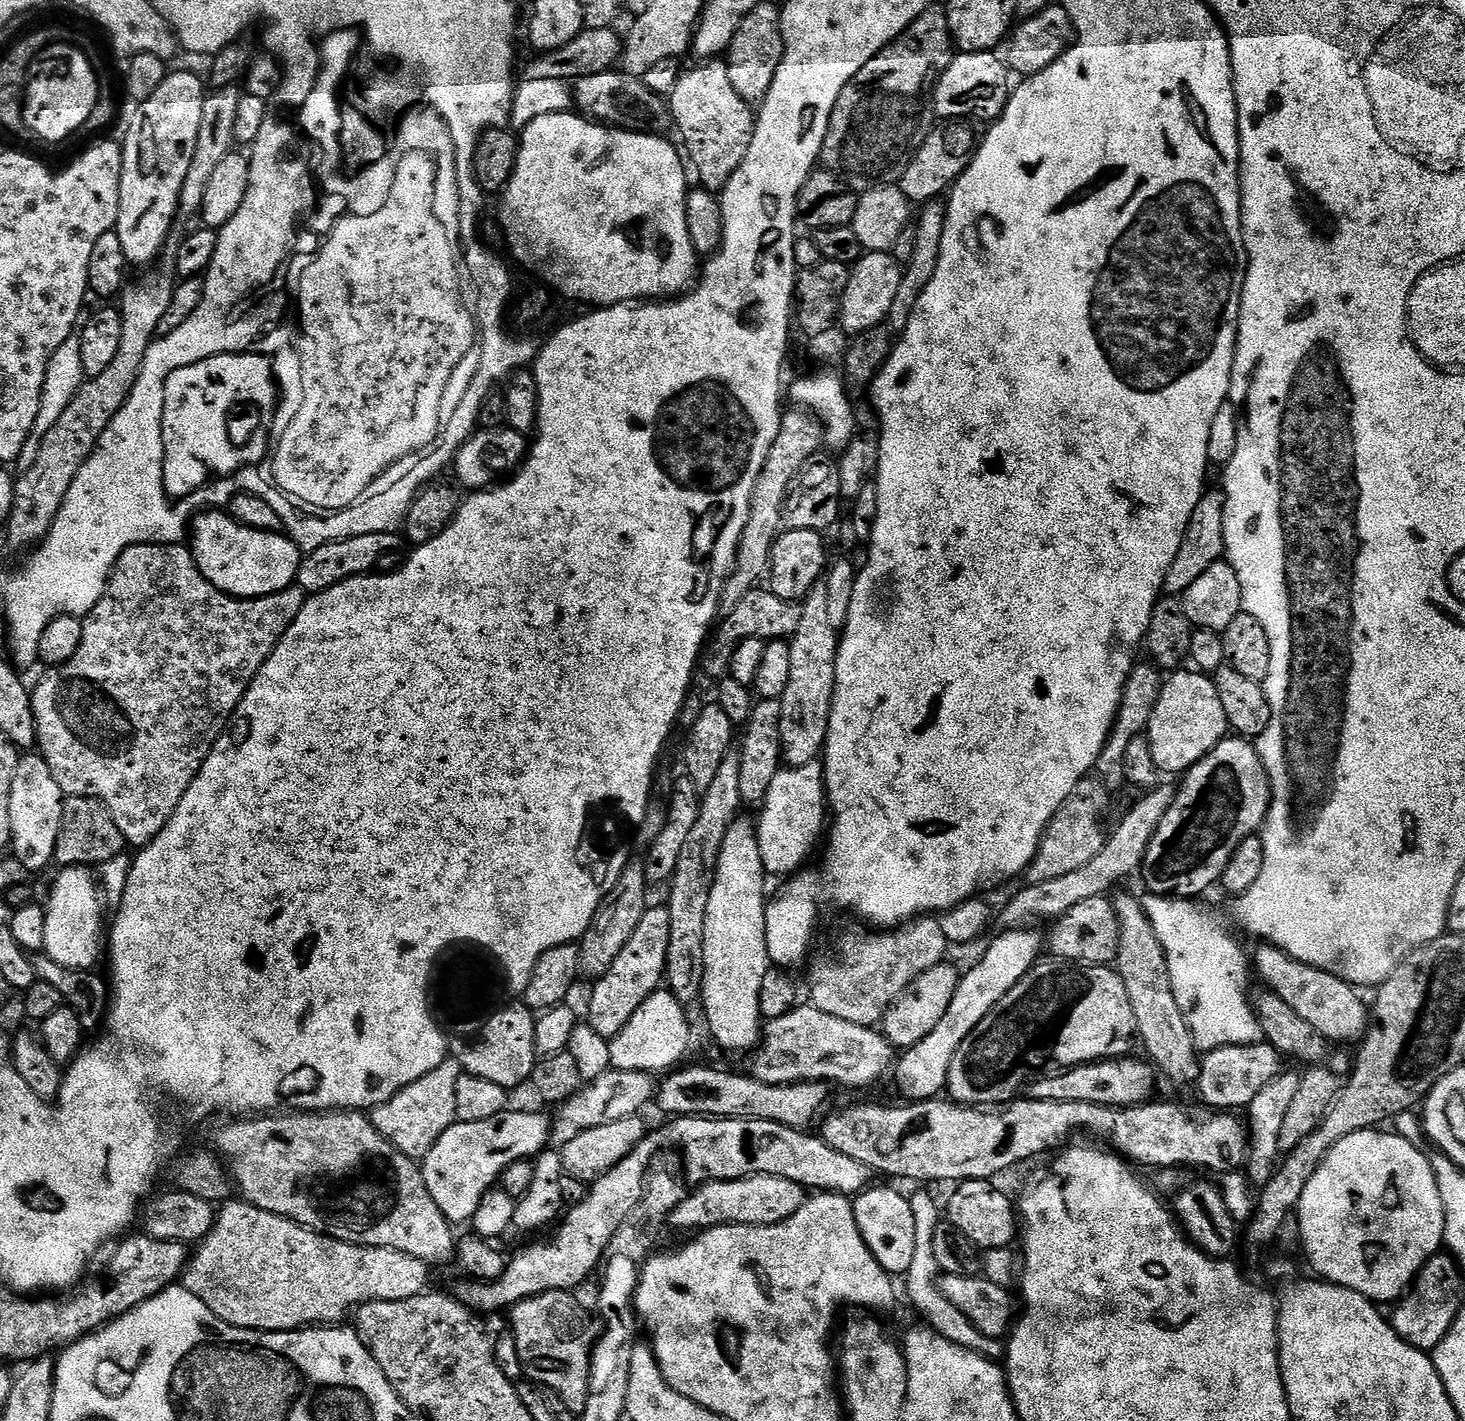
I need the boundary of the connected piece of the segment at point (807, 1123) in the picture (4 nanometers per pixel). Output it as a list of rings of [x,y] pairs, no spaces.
[[[704,1064],[684,1067],[669,1071],[663,1077],[665,1080],[659,1081],[654,1097],[655,1107],[669,1112],[667,1115],[672,1118],[709,1116],[715,1120],[765,1120],[808,1130],[816,1119],[816,1123],[821,1119],[830,1090],[827,1083],[819,1080],[803,1080],[800,1084],[764,1084],[751,1074],[739,1076],[736,1072],[723,1072]]]

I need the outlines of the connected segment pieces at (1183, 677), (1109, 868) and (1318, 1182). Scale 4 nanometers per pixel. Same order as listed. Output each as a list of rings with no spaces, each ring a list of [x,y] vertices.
[[[1173,671],[1169,675],[1172,677],[1163,681],[1158,706],[1154,706],[1146,733],[1150,750],[1154,753],[1154,763],[1164,774],[1187,772],[1230,732],[1226,710],[1222,710],[1222,701],[1218,699],[1215,679],[1203,672],[1184,671]]]
[[[1164,782],[1145,791],[1141,796],[1144,797],[1121,818],[1116,833],[1113,836],[1111,833],[1105,839],[1103,850],[1094,858],[1090,858],[1086,866],[1078,866],[1078,870],[1074,870],[1071,874],[1062,874],[1062,878],[1050,878],[1050,882],[1024,886],[1024,889],[1001,912],[999,910],[998,920],[1004,923],[1003,927],[1029,929],[1031,926],[1036,926],[1039,920],[1055,921],[1062,914],[1074,910],[1078,902],[1086,902],[1086,898],[1108,896],[1112,886],[1119,880],[1126,879],[1131,872],[1139,873],[1146,858],[1146,850],[1150,846],[1150,838],[1154,838],[1166,810],[1170,810],[1176,797],[1176,788]]]
[[[1365,1130],[1355,1132],[1346,1138],[1342,1138],[1328,1151],[1327,1156],[1320,1161],[1320,1167],[1316,1169],[1314,1178],[1306,1182],[1306,1190],[1302,1194],[1298,1205],[1298,1217],[1300,1216],[1300,1240],[1304,1243],[1304,1252],[1308,1255],[1308,1260],[1312,1263],[1312,1268],[1317,1277],[1323,1278],[1329,1284],[1341,1284],[1343,1288],[1354,1290],[1362,1294],[1367,1300],[1375,1302],[1377,1305],[1391,1305],[1399,1301],[1400,1297],[1407,1292],[1416,1275],[1422,1270],[1422,1266],[1432,1256],[1441,1251],[1444,1242],[1444,1203],[1442,1194],[1438,1194],[1438,1182],[1432,1169],[1432,1161],[1421,1149],[1416,1148],[1406,1138],[1397,1136],[1391,1131],[1384,1130]]]

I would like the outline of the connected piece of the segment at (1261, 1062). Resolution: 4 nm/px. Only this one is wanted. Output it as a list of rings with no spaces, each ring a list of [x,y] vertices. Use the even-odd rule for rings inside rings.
[[[1257,1042],[1222,1046],[1203,1053],[1198,1089],[1200,1088],[1200,1096],[1208,1103],[1205,1105],[1209,1109],[1244,1110],[1250,1102],[1254,1102],[1254,1094],[1258,1094],[1266,1082],[1278,1078],[1278,1074],[1285,1071],[1285,1068],[1285,1061],[1273,1044]]]

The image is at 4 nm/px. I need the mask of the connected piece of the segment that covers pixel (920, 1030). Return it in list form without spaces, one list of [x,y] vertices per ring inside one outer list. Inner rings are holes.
[[[948,963],[930,966],[930,970],[918,974],[918,978],[914,978],[908,989],[888,1007],[882,1021],[882,1031],[893,1049],[907,1050],[922,1042],[922,1038],[926,1038],[926,1034],[930,1034],[936,1029],[938,1022],[942,1022],[946,1010],[950,1010],[950,1002],[954,1002],[954,994],[958,994],[962,972]]]

